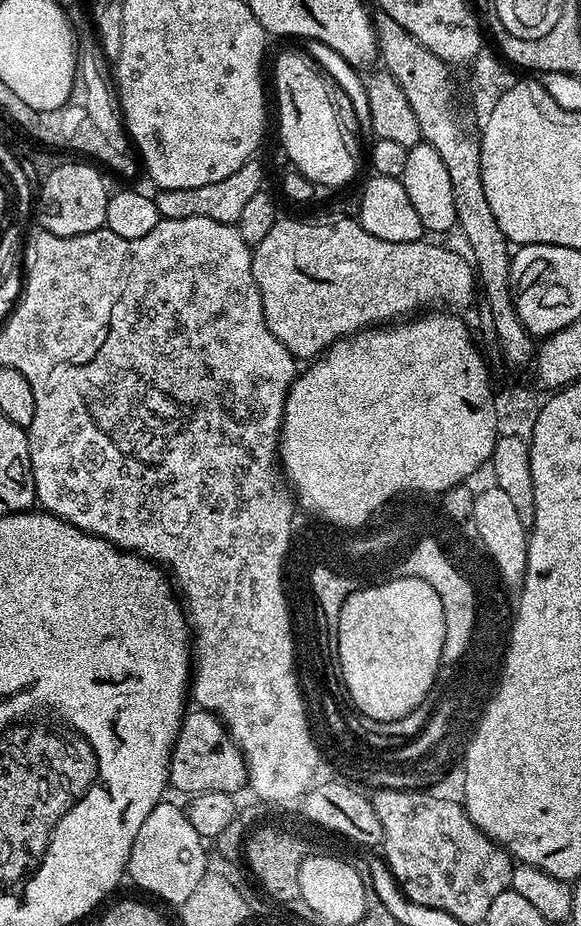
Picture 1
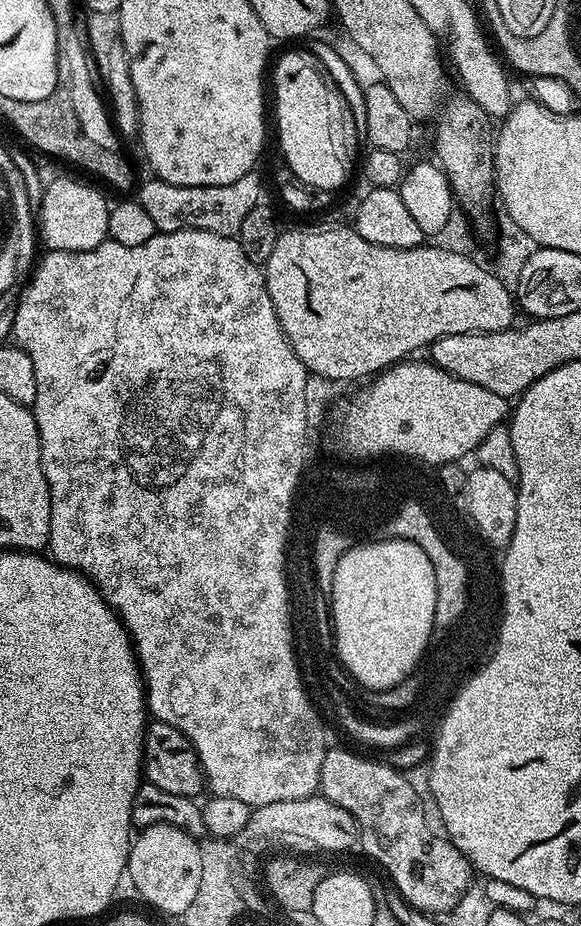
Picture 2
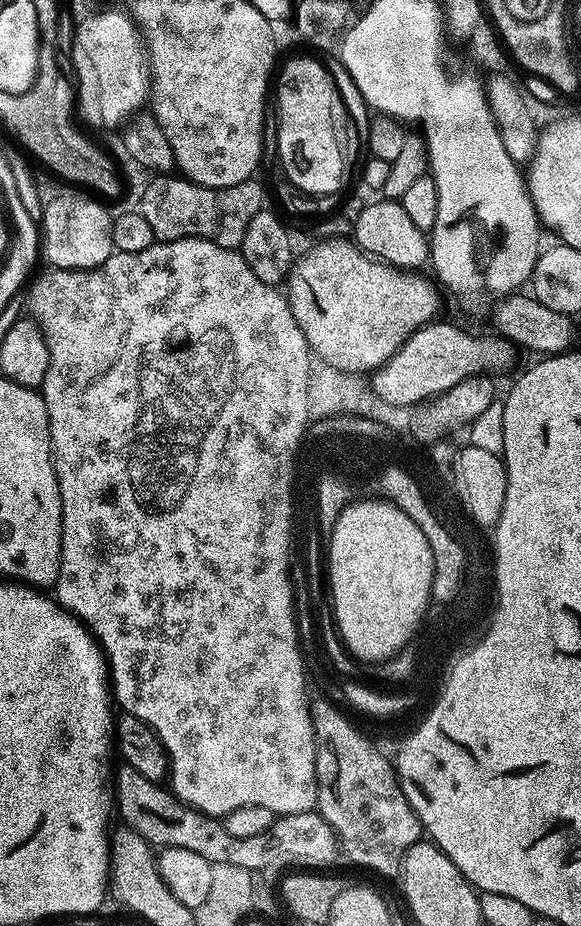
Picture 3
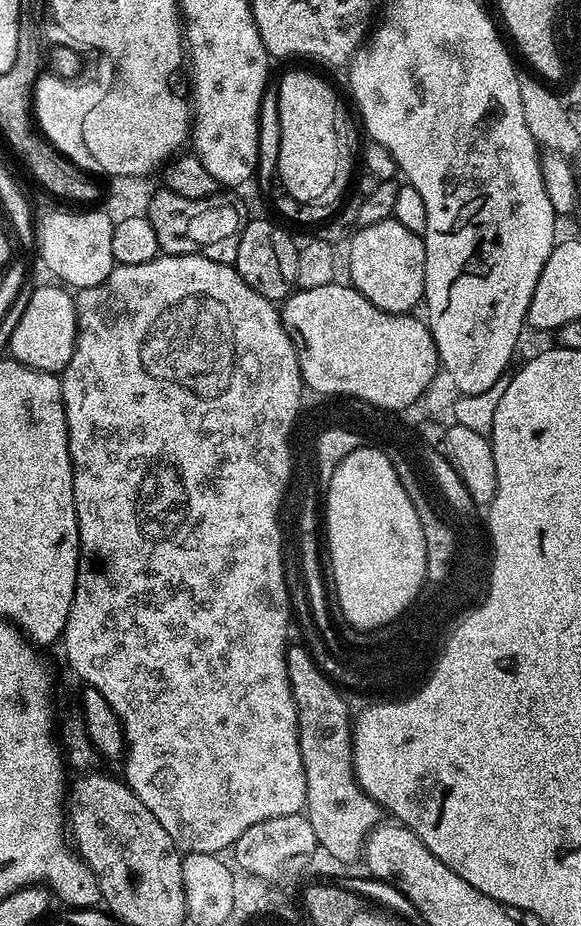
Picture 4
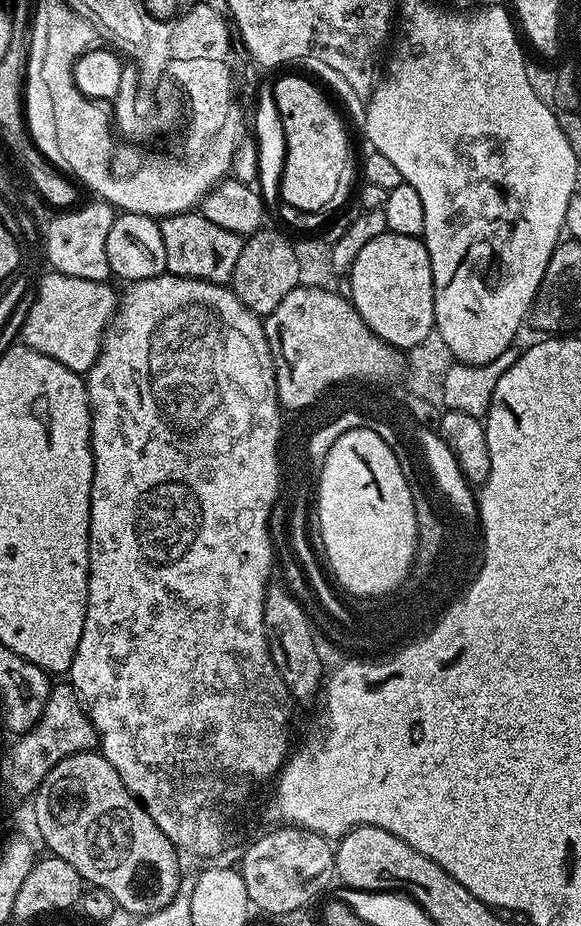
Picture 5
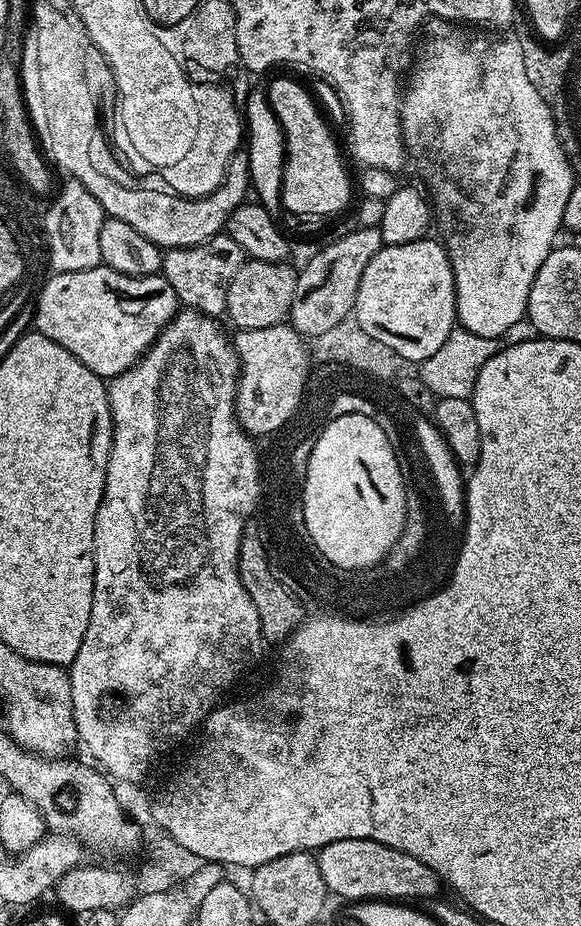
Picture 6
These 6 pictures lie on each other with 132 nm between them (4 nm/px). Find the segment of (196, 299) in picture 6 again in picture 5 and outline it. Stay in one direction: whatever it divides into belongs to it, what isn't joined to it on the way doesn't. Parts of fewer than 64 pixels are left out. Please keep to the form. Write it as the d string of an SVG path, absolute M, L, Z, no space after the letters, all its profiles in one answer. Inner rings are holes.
M196 210L163 217L159 225L162 243L166 245L166 266L171 275L205 280L211 284L227 285L231 281L245 237L222 230L222 226L214 226L210 218L201 216Z

